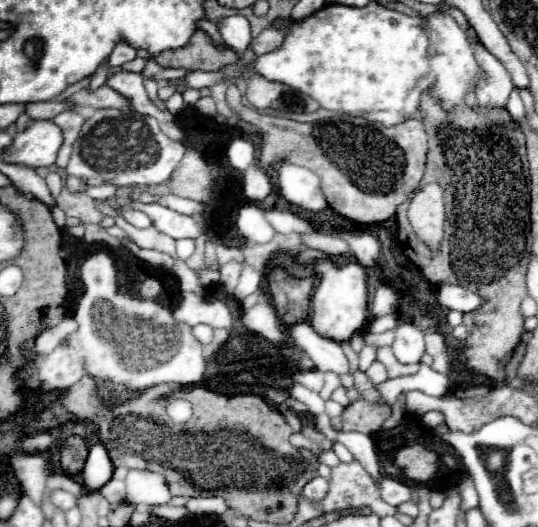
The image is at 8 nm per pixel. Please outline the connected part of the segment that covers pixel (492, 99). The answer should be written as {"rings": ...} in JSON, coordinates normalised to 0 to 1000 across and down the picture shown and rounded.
{"rings":[[[896,85],[896,93],[888,93],[888,120],[896,123],[896,131],[903,131],[903,146],[911,146],[911,154],[896,154],[896,161],[888,161],[888,199],[896,211],[929,203],[941,207],[944,184],[955,169],[944,135],[937,131],[937,123],[911,104],[911,97]]]}

